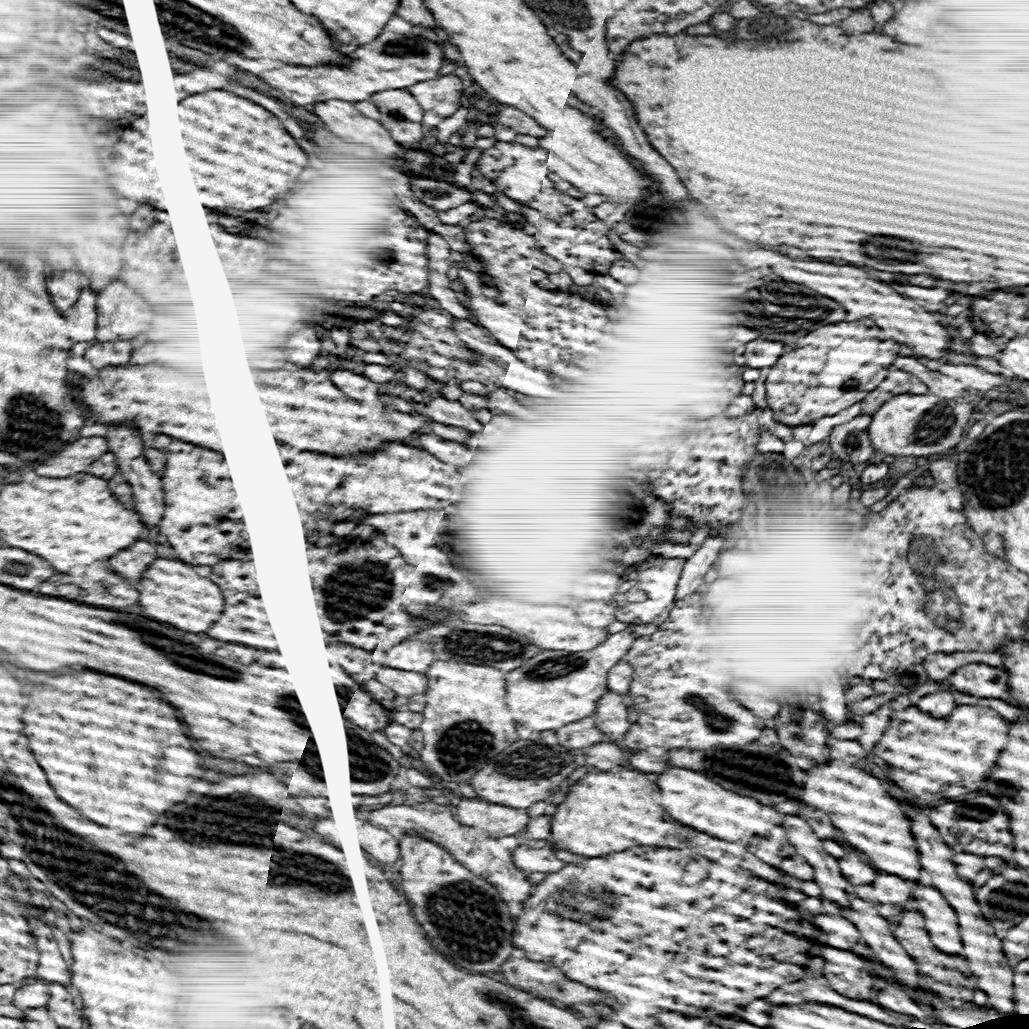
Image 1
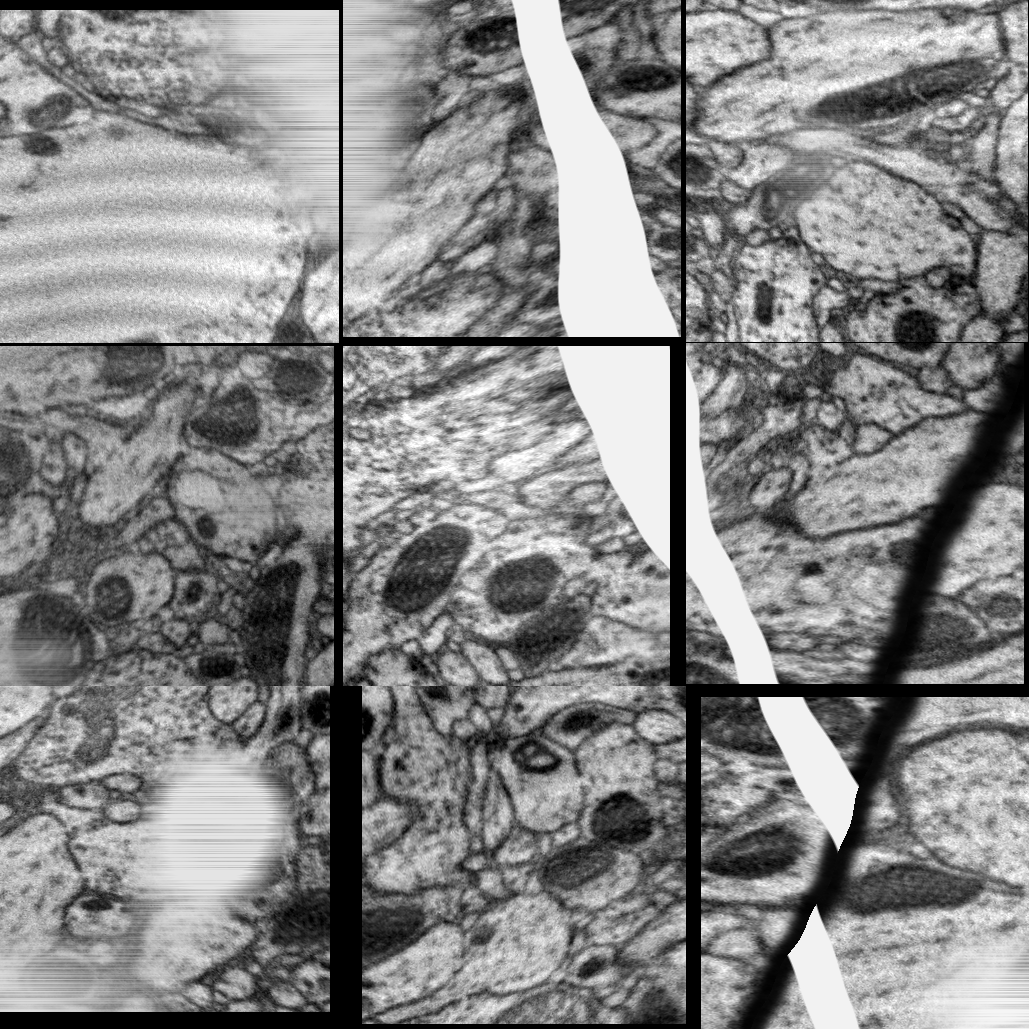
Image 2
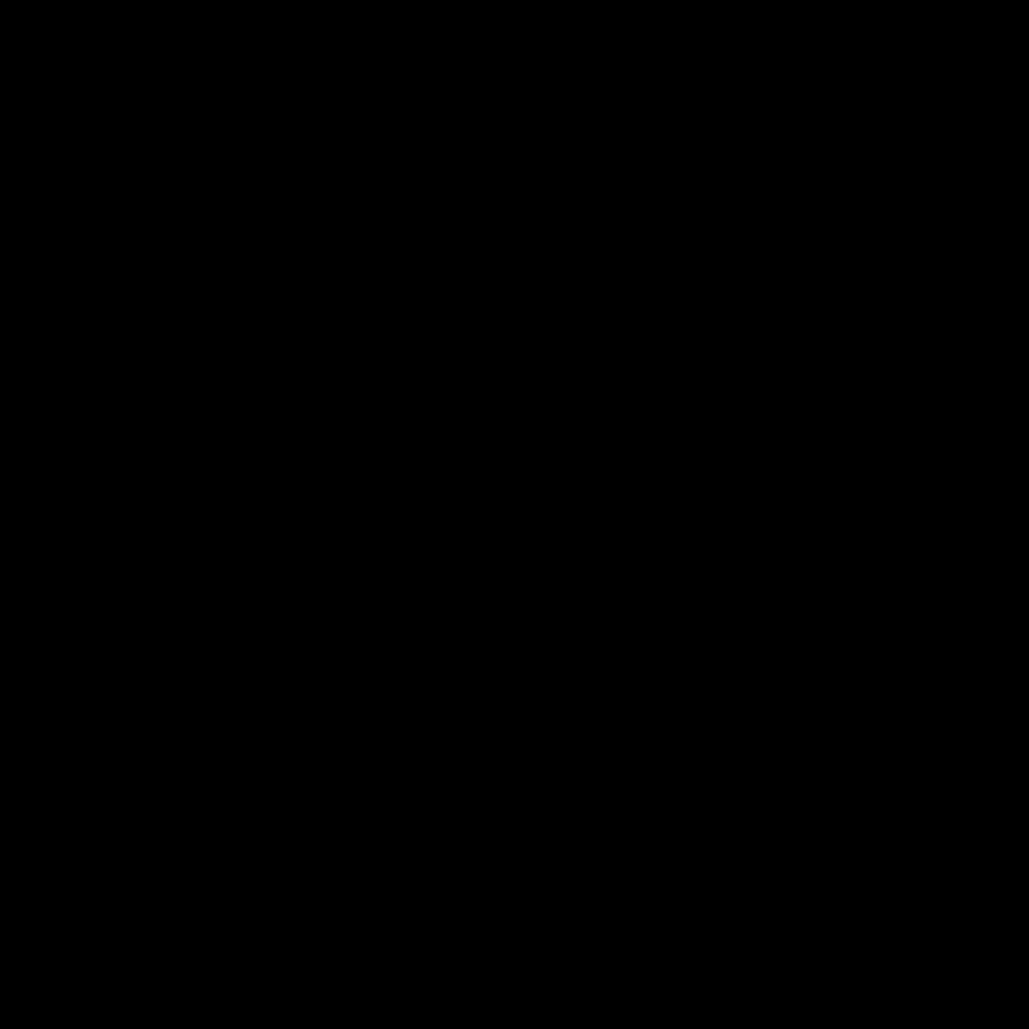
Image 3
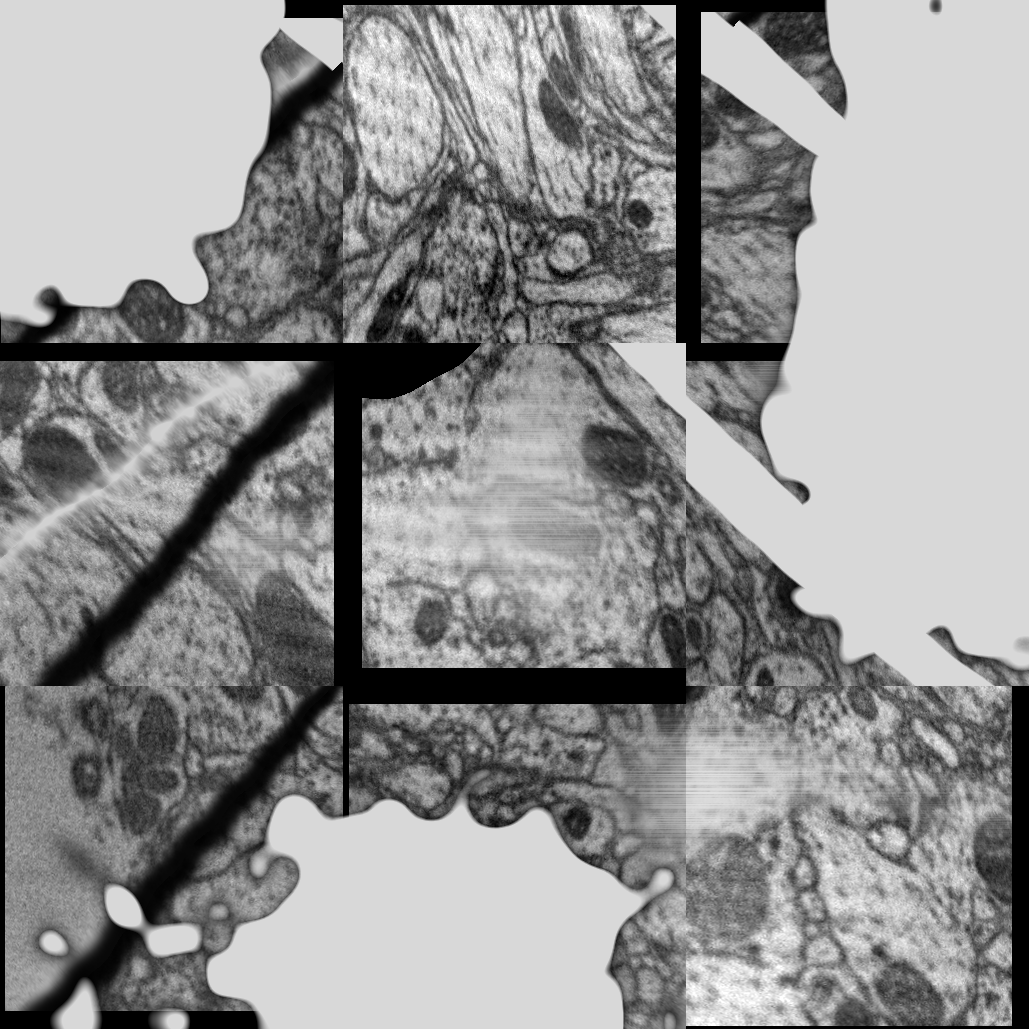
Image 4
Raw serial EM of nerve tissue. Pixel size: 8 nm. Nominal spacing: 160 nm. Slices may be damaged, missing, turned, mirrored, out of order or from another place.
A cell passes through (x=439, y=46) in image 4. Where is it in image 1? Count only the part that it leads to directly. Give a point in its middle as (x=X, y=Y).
(x=346, y=123)

